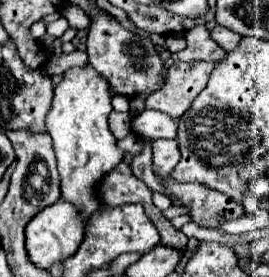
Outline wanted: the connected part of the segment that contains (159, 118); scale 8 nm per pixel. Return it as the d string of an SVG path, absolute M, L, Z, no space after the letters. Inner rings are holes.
M142 111L132 119L132 133L148 139L174 139L178 133L178 119L162 111Z

